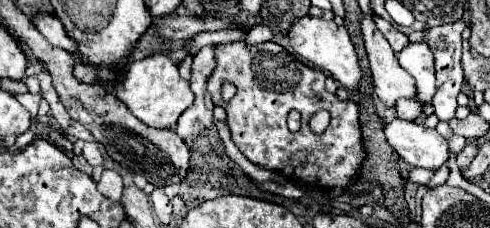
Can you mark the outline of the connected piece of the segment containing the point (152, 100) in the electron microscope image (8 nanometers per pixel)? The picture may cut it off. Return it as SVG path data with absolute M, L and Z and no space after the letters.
M154 54L144 60L130 62L122 78L116 82L116 98L128 106L128 110L152 128L172 128L180 114L192 106L194 92L188 82L180 76L178 64L164 54Z

